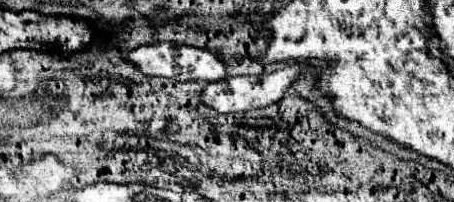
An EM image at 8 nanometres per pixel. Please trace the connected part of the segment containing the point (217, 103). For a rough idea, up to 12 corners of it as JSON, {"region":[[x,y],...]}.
{"region":[[307,66],[211,82],[201,102],[221,114],[281,100]]}

